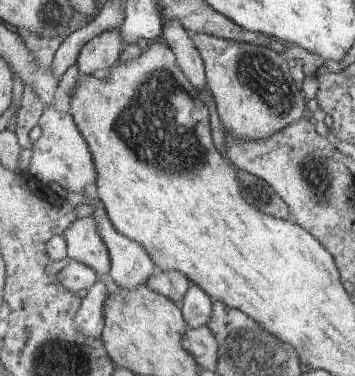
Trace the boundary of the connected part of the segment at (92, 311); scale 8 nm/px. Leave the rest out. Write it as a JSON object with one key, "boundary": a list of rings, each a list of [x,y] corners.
{"boundary":[[[98,283],[88,291],[83,299],[78,313],[75,315],[75,324],[78,331],[86,337],[97,340],[103,337],[105,326],[105,303],[108,297],[106,283]]]}

